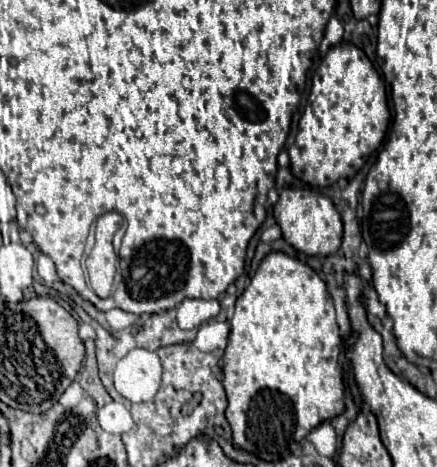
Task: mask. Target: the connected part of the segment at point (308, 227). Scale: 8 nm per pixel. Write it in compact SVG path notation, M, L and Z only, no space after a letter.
M284 188L274 204L274 218L282 230L282 238L308 256L328 256L340 248L342 220L332 200L312 188Z

